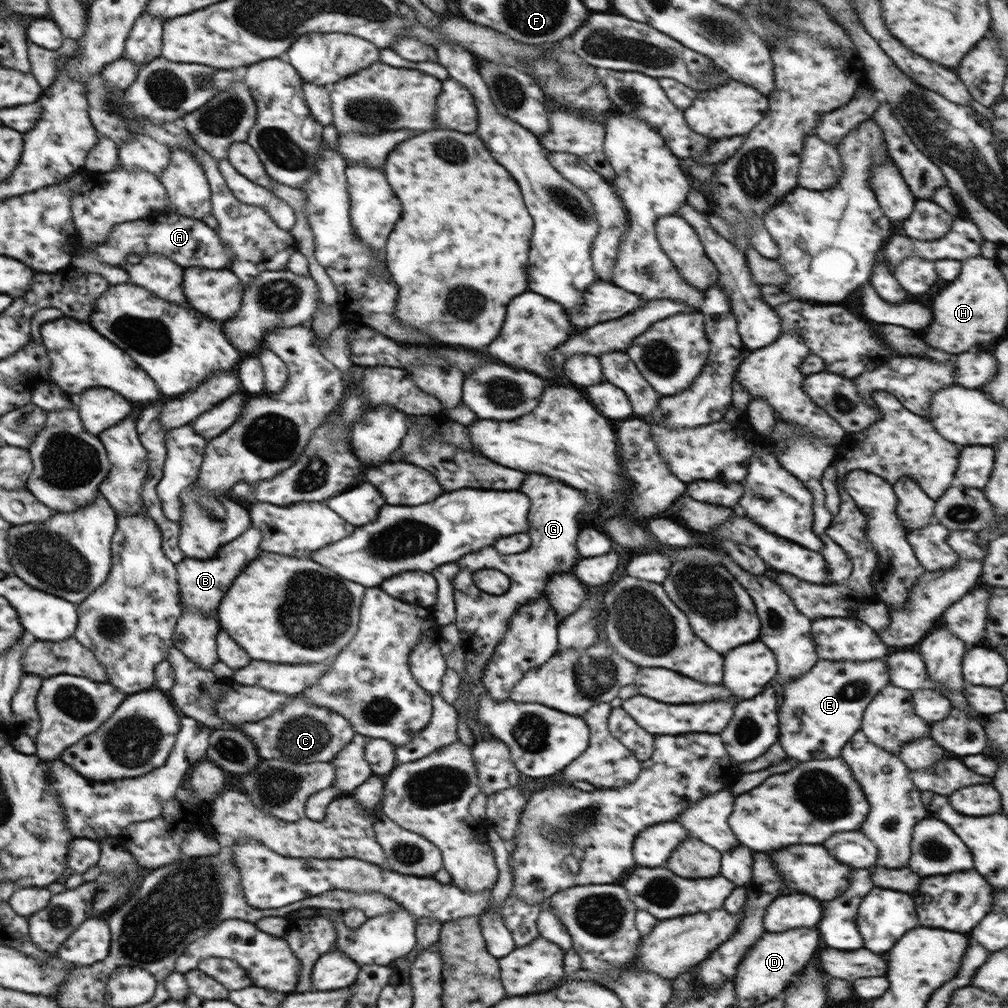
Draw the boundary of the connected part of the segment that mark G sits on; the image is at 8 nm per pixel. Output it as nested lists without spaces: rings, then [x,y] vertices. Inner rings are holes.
[[[528,472],[526,480],[522,482],[522,490],[530,500],[532,500],[532,510],[530,510],[530,536],[532,536],[532,546],[530,550],[521,553],[511,554],[512,558],[498,558],[498,551],[494,546],[486,546],[478,551],[462,556],[458,560],[460,572],[454,577],[454,596],[455,596],[455,626],[460,631],[462,648],[465,654],[465,670],[467,679],[461,678],[461,684],[469,683],[468,698],[463,699],[461,690],[458,699],[462,701],[466,711],[466,723],[474,735],[475,742],[490,741],[498,739],[492,736],[484,726],[476,722],[476,711],[478,711],[478,695],[486,693],[486,686],[482,682],[484,675],[484,665],[490,661],[490,656],[494,653],[494,647],[498,645],[506,635],[508,621],[516,613],[518,607],[534,601],[536,597],[544,595],[544,587],[548,577],[554,572],[568,572],[570,566],[576,564],[578,560],[577,538],[581,531],[580,512],[586,508],[585,496],[580,490],[563,484],[562,481],[544,474]],[[480,568],[495,568],[506,573],[509,578],[509,589],[501,595],[488,595],[484,591],[476,589],[472,573]]]

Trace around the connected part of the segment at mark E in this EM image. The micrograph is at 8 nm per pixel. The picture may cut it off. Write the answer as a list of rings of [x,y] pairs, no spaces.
[[[887,659],[869,661],[819,661],[796,682],[783,685],[783,704],[777,707],[780,726],[780,744],[786,750],[788,758],[802,762],[840,757],[842,747],[856,732],[861,730],[863,712],[870,700],[885,686],[891,684],[888,675]]]

